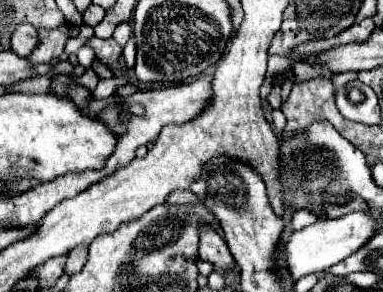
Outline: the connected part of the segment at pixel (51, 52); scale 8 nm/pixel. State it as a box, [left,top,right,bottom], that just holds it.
[28,25,68,65]

